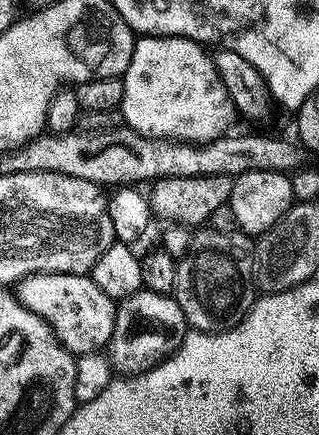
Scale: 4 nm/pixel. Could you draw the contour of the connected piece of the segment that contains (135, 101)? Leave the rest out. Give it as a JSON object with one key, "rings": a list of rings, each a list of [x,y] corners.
{"rings":[[[178,33],[147,35],[136,38],[133,57],[123,81],[123,122],[137,133],[154,139],[172,139],[176,143],[211,143],[232,130],[237,110],[217,69],[214,58],[207,55],[208,48]]]}

